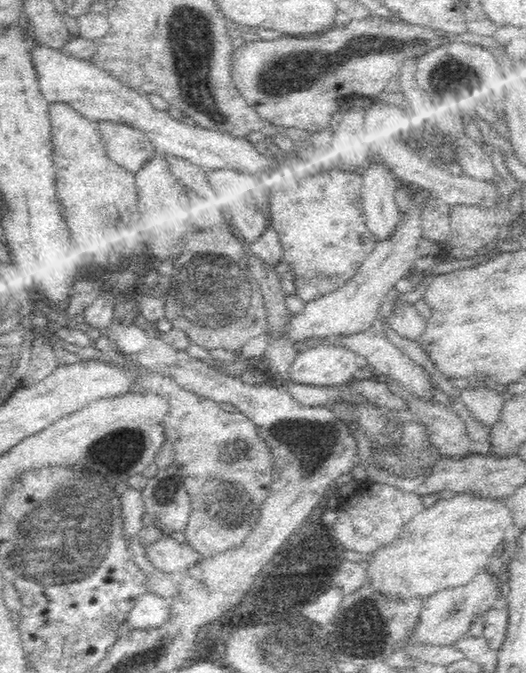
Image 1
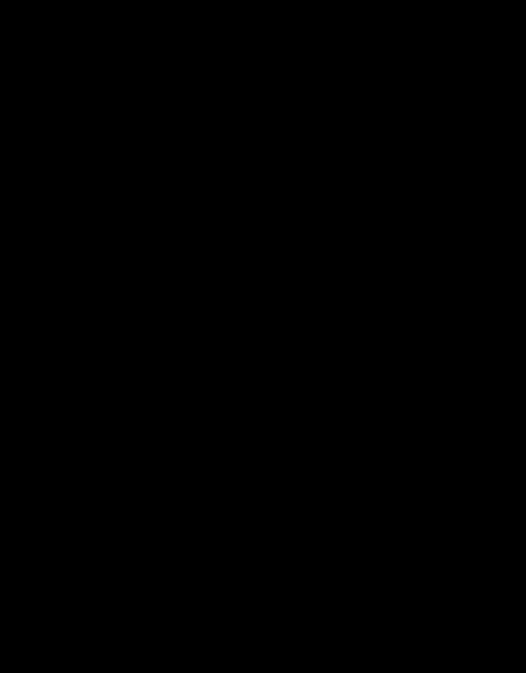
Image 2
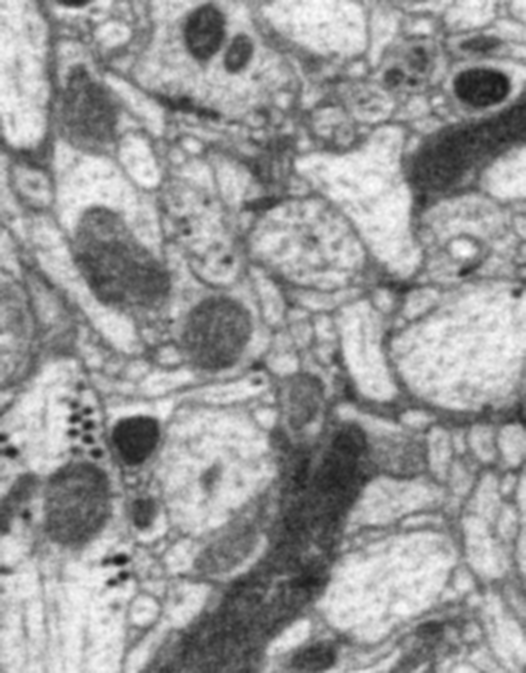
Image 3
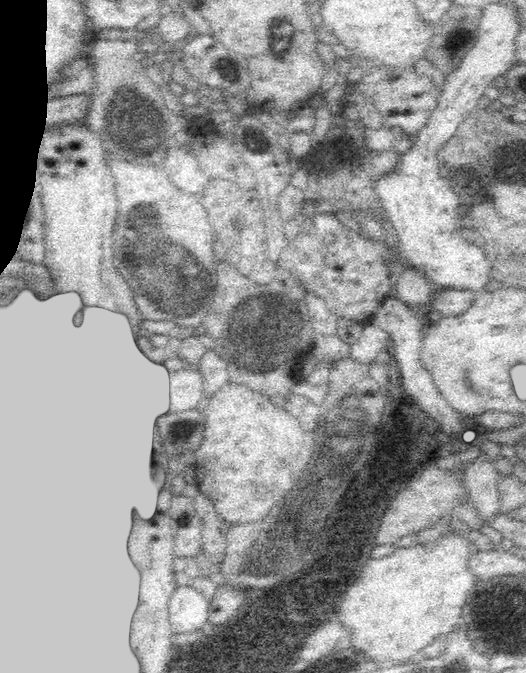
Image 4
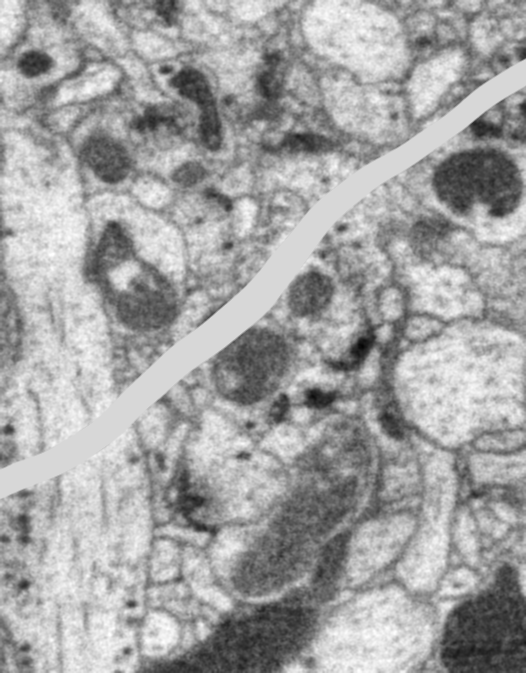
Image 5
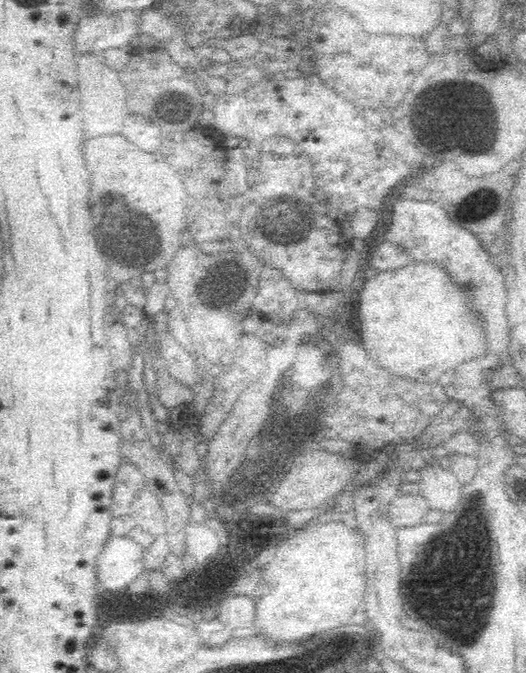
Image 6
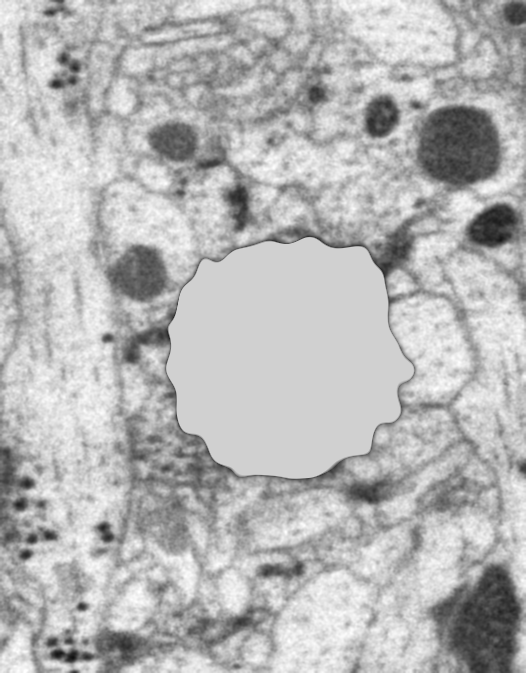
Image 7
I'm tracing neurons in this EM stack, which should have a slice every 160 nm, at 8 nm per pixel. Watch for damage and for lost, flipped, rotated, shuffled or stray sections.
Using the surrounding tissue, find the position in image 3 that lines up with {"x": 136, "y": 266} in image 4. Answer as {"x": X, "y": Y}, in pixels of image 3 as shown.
{"x": 96, "y": 264}

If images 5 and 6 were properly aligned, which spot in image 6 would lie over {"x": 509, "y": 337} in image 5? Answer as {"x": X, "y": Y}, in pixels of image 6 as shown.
{"x": 486, "y": 276}

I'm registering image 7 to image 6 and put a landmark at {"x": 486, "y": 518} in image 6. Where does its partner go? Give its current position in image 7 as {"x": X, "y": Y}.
{"x": 508, "y": 544}

